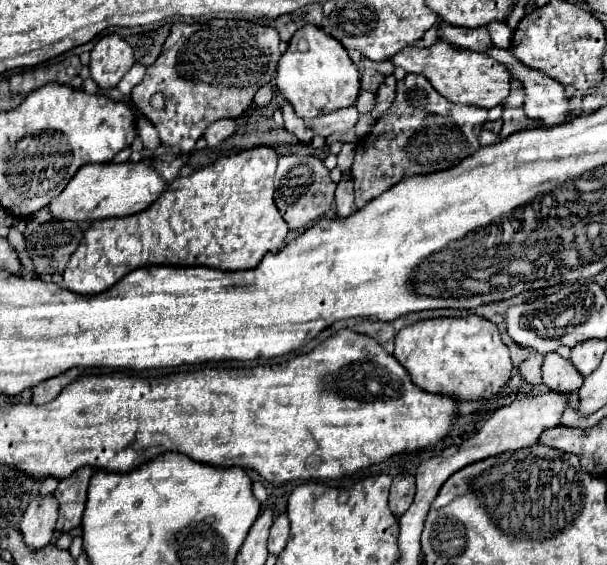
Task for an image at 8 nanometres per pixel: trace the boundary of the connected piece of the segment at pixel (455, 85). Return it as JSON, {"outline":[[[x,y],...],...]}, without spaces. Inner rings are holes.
{"outline":[[[437,39],[431,47],[405,47],[391,61],[397,67],[403,67],[407,73],[423,73],[431,81],[431,85],[451,103],[479,105],[491,109],[495,105],[501,105],[509,93],[511,75],[503,63],[495,61],[487,53],[459,49],[443,39]]]}

